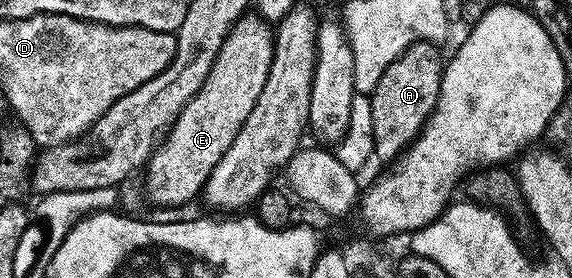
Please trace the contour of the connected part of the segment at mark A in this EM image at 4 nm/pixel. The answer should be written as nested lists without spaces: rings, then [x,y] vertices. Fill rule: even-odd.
[[[419,42],[394,62],[381,76],[381,84],[370,95],[375,125],[376,159],[394,163],[411,149],[416,138],[423,133],[428,119],[439,102],[445,60],[434,43]]]

